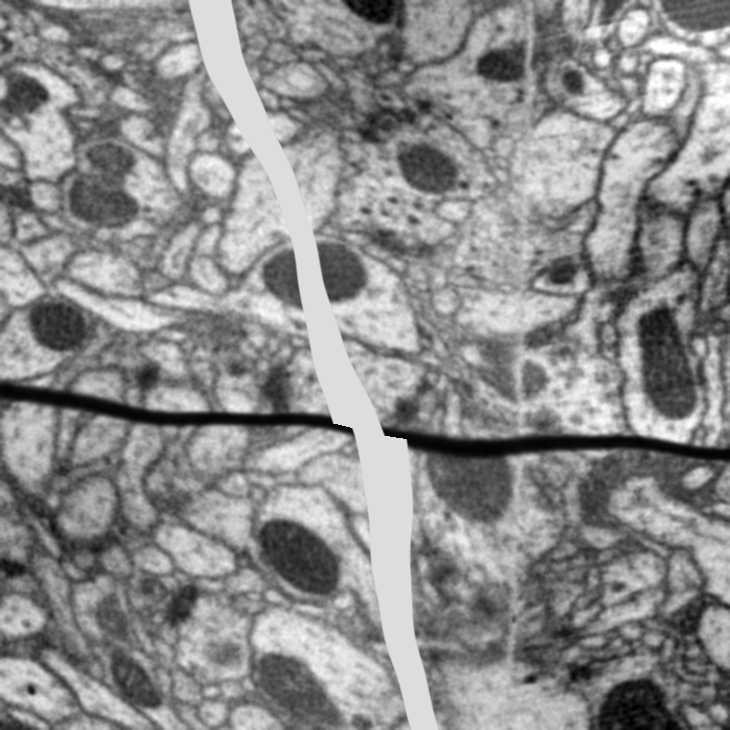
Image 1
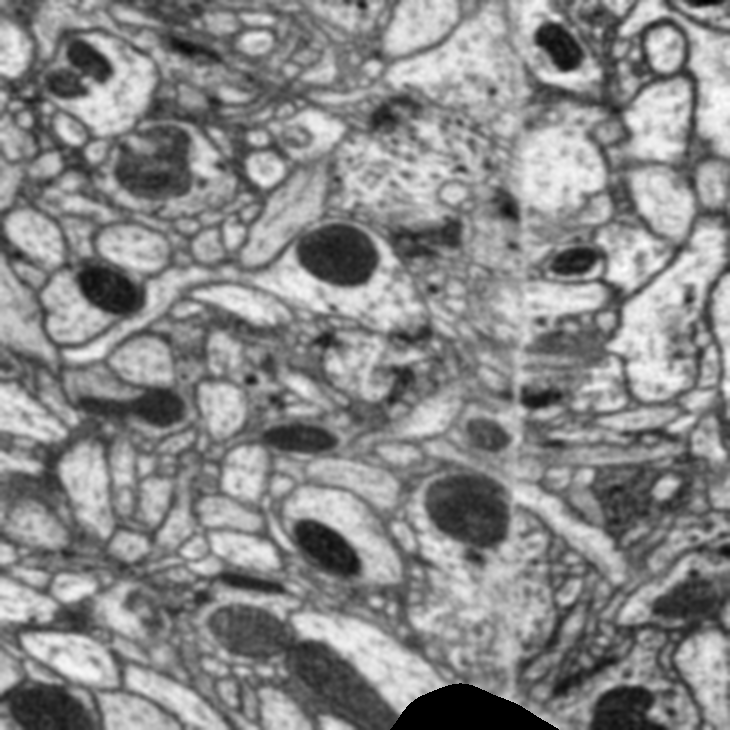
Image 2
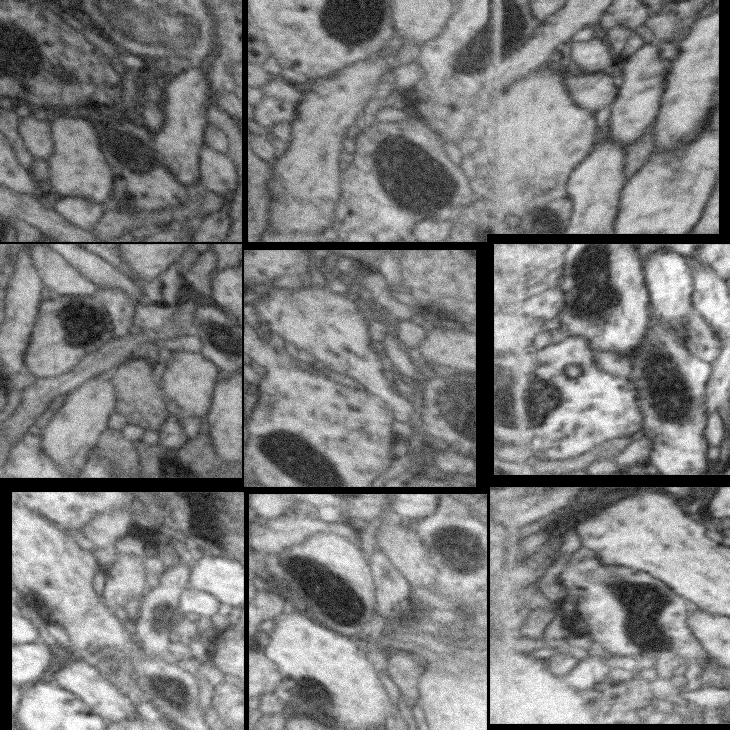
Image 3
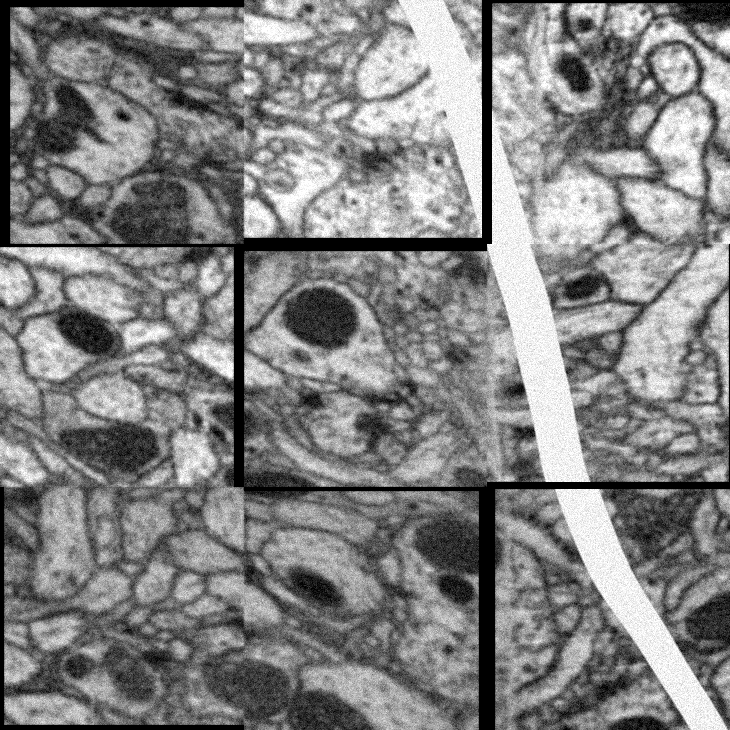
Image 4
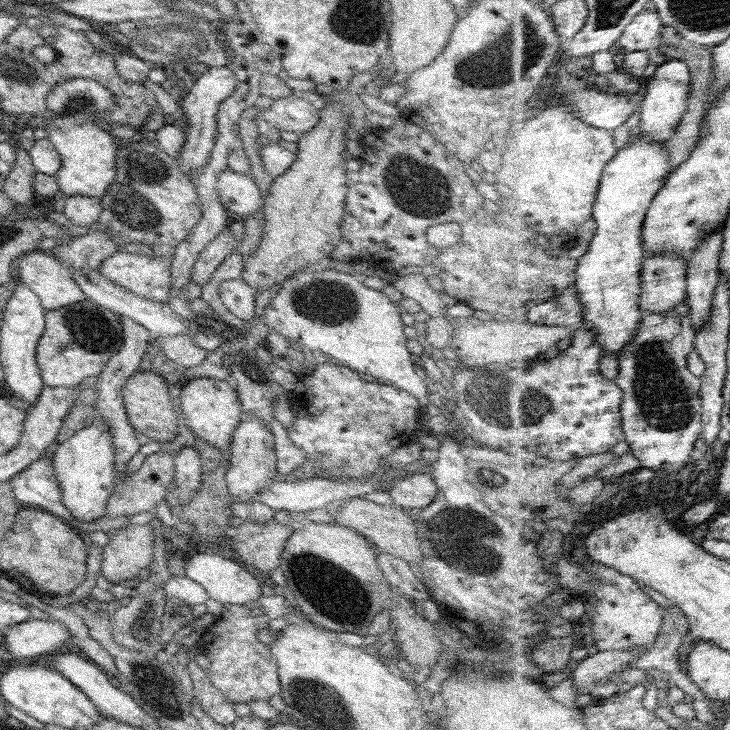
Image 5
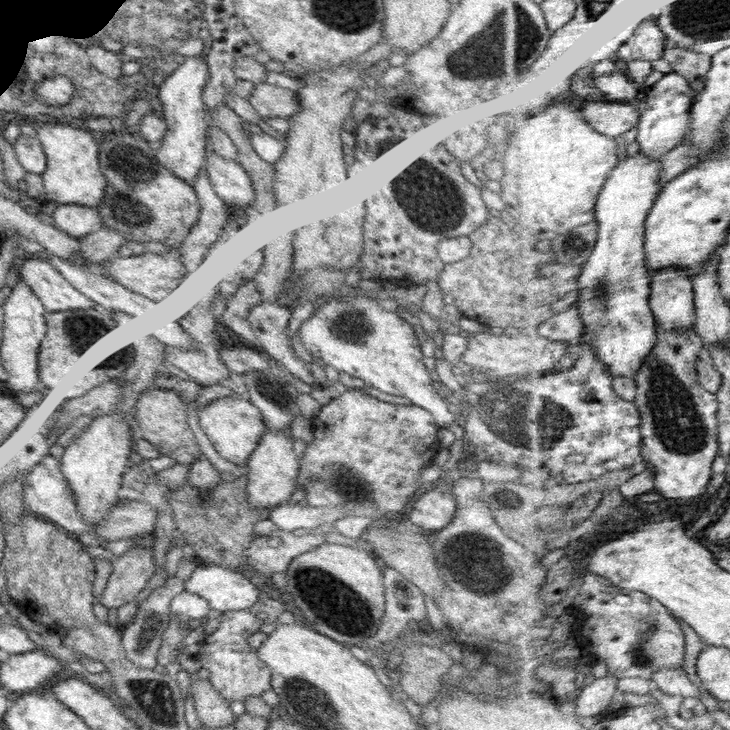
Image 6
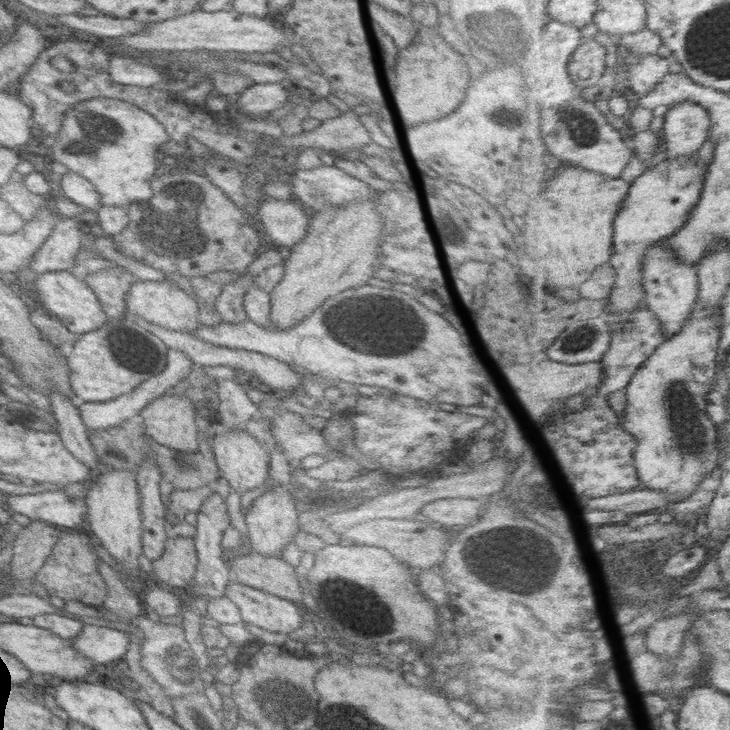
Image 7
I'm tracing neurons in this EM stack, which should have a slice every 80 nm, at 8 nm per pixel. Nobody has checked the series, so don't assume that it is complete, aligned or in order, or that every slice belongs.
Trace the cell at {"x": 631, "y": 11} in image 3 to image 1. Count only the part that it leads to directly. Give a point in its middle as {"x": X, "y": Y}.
{"x": 637, "y": 25}

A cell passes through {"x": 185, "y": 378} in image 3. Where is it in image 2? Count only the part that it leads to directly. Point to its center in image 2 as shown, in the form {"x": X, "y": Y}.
{"x": 225, "y": 411}

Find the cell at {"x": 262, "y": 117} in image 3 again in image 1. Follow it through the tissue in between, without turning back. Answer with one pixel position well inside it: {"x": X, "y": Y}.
{"x": 301, "y": 82}

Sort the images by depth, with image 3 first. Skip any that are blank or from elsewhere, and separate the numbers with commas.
3, 6, 5, 1, 7, 2, 4

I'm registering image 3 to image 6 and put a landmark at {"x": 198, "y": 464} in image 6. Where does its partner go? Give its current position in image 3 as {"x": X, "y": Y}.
{"x": 165, "y": 430}

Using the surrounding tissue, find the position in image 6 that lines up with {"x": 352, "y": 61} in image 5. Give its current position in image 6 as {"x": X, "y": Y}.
{"x": 340, "y": 45}

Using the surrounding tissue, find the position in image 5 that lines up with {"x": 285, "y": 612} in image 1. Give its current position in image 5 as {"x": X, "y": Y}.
{"x": 319, "y": 639}

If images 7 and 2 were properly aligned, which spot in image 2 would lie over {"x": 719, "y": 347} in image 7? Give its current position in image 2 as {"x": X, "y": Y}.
{"x": 717, "y": 278}

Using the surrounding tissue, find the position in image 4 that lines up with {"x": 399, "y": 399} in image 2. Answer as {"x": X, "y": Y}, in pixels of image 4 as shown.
{"x": 381, "y": 454}

